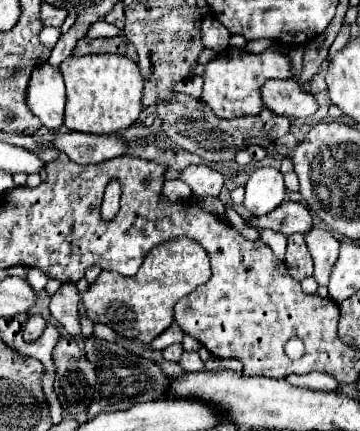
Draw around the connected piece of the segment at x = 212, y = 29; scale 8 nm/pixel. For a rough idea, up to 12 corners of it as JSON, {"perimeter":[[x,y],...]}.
{"perimeter":[[214,18],[202,22],[202,40],[216,52],[228,48],[230,32]]}

